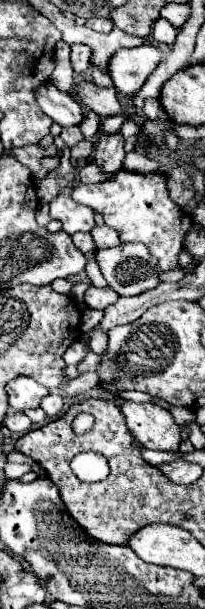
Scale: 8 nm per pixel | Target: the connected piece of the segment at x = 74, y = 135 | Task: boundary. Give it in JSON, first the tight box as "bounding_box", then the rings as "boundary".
{"bounding_box":[60,126,84,148],"boundary":[[[78,126],[63,128],[60,136],[69,148],[72,148],[78,142],[84,140],[84,137]]]}

